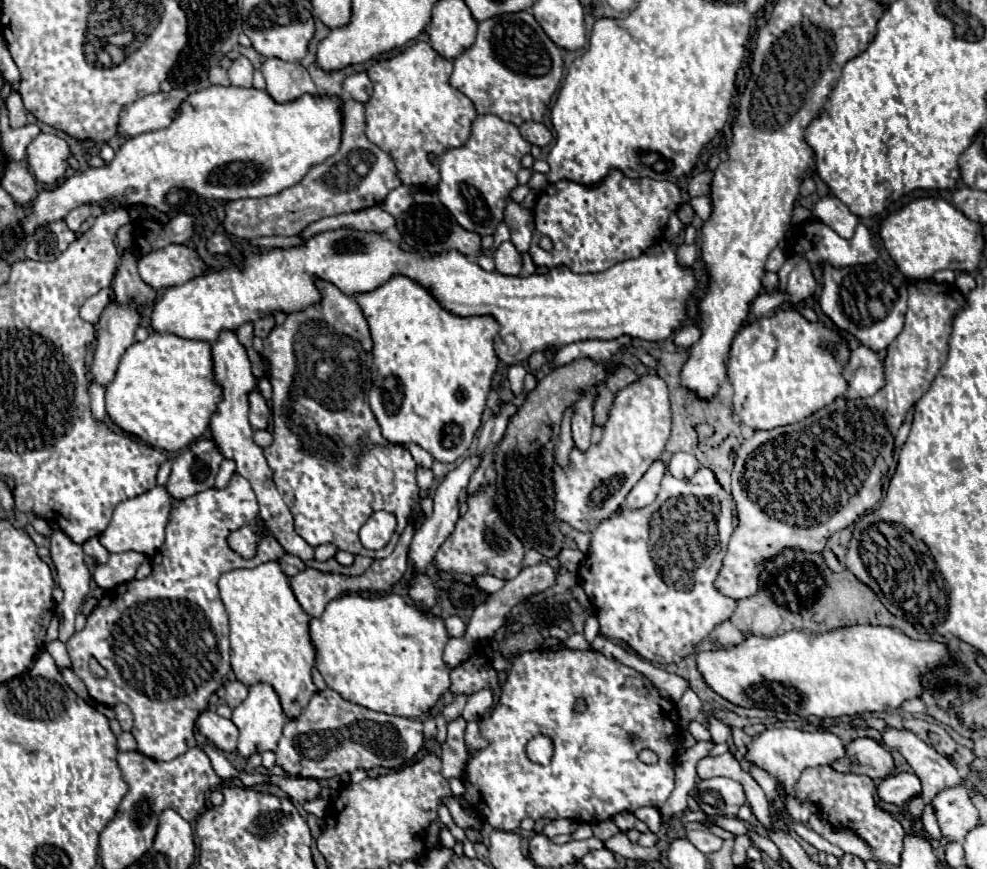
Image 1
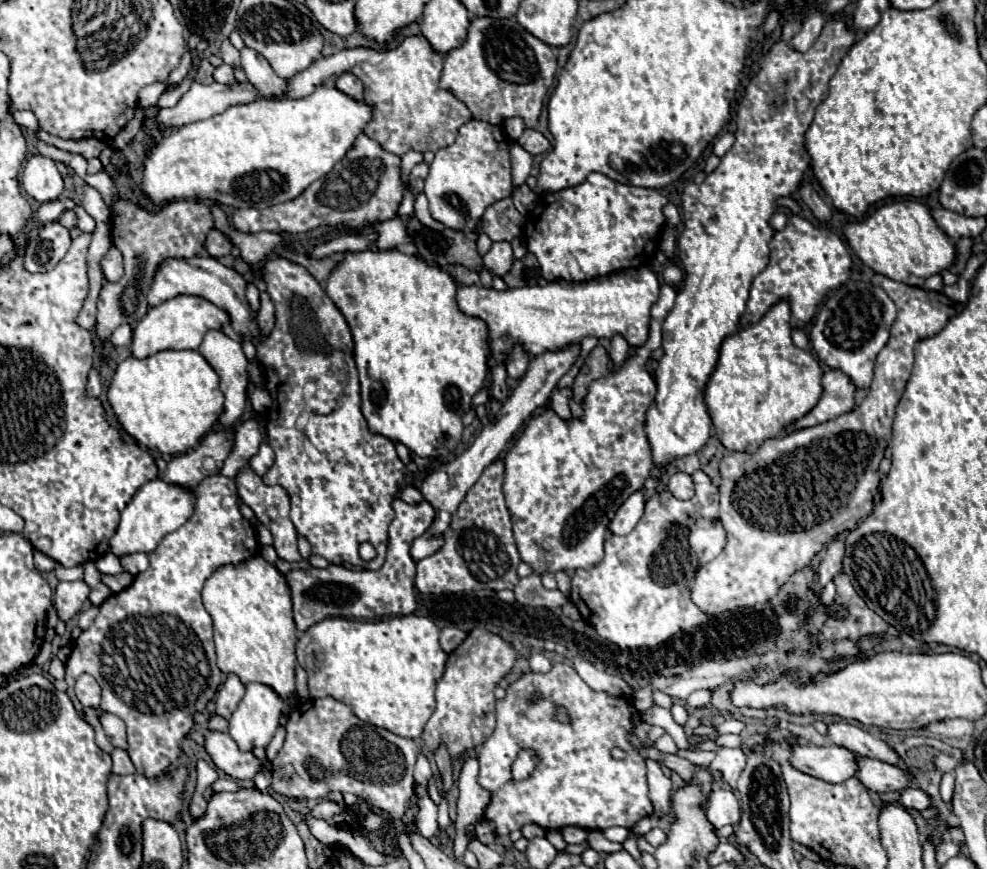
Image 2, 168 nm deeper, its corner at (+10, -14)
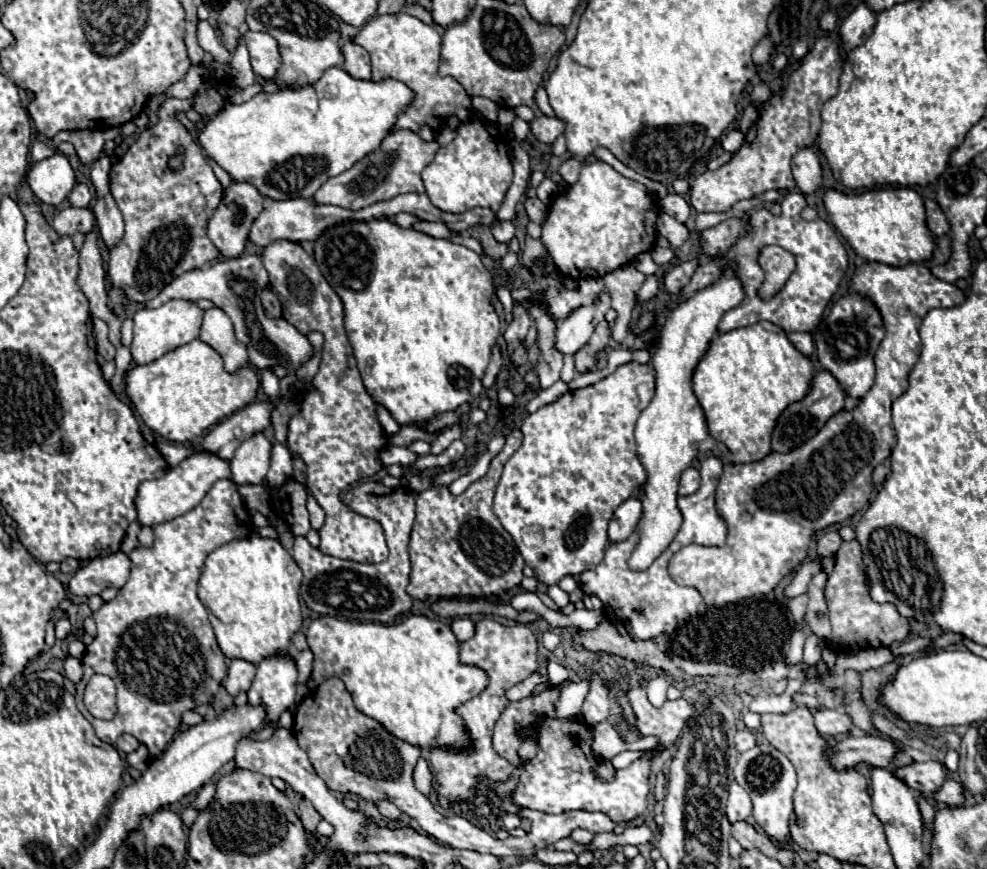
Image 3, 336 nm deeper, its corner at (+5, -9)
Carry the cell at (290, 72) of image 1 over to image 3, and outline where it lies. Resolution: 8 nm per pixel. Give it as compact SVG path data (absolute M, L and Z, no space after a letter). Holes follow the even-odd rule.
M246 32L244 40L250 52L254 74L260 74L262 78L274 78L280 68L280 54L278 54L276 40L260 32Z

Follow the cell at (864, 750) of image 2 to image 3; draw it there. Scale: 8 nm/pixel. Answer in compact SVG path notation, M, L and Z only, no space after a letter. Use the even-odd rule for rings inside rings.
M822 708L814 712L814 724L822 736L836 736L836 734L850 734L854 728L850 716L840 710Z

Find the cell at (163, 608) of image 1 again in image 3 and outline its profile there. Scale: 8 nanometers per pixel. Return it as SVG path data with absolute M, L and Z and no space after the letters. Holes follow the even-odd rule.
M218 480L194 510L154 528L156 540L152 548L134 548L130 552L132 574L128 582L124 584L124 588L118 590L114 600L104 602L102 608L92 614L98 632L92 644L86 646L86 652L82 656L84 676L76 684L76 706L82 716L94 726L96 736L102 742L114 746L118 736L128 732L148 748L150 758L158 758L172 742L172 736L182 722L182 714L194 710L200 704L208 704L218 692L228 670L226 656L218 648L212 624L208 620L208 610L198 598L198 580L210 552L232 540L248 538L252 530L254 526L250 520L250 512L244 506L236 484L232 480ZM94 672L106 674L116 682L118 714L114 720L96 720L82 704L84 686Z

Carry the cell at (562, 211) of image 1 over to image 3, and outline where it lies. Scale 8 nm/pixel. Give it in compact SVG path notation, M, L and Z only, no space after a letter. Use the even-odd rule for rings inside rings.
M600 160L590 162L582 168L578 182L568 186L568 190L562 192L548 206L548 218L542 224L542 244L564 276L570 276L574 280L588 278L588 276L602 278L616 268L632 264L632 260L638 254L654 248L656 238L658 238L656 228L654 228L658 214L660 214L658 202L654 200L654 196L650 196L650 192L644 184L624 178L606 162L600 162Z

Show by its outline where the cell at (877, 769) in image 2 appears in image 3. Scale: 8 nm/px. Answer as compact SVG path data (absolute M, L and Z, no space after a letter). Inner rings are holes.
M928 760L928 762L912 762L902 768L894 768L892 774L902 780L910 790L916 792L932 792L942 786L946 780L942 772L942 764Z

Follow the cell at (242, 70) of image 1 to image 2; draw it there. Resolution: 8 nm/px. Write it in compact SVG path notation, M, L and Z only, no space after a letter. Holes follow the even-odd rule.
M219 65L217 69L215 69L215 73L213 73L213 79L217 81L217 83L225 83L225 85L231 85L233 81L235 81L235 77L233 77L233 67L229 67L229 65Z

